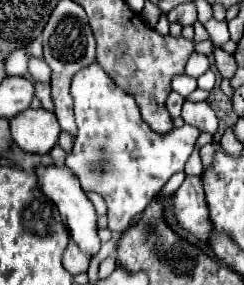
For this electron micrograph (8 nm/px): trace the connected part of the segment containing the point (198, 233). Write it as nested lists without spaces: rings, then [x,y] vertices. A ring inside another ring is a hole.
[[[187,177],[183,185],[171,195],[173,215],[181,229],[197,237],[201,243],[211,243],[211,219],[207,213],[207,201],[203,197],[203,183],[199,177]]]

